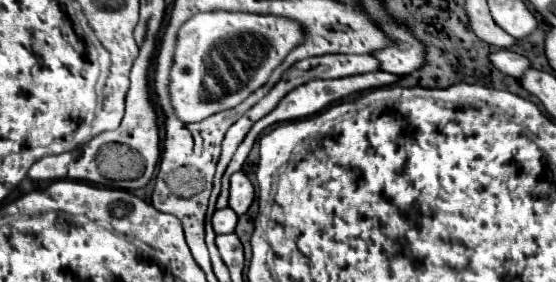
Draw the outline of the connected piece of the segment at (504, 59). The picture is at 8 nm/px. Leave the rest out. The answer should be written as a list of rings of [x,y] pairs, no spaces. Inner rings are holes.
[[[499,50],[499,52],[491,54],[489,58],[491,58],[493,66],[497,66],[501,72],[505,72],[513,78],[521,78],[531,68],[529,58],[525,58],[517,52],[511,52],[511,50]]]

